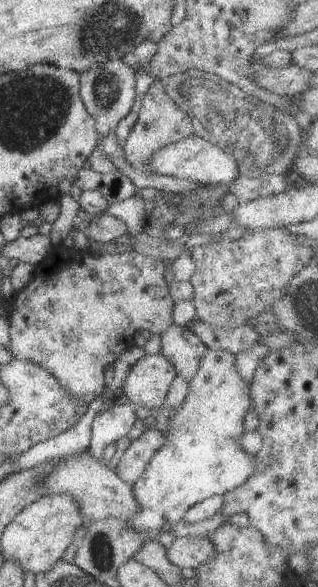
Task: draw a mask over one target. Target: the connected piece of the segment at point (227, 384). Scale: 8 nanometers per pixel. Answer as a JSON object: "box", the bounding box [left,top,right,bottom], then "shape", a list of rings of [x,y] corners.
{"box":[125,349,255,542],"shape":[[[209,349],[201,360],[199,371],[189,382],[189,393],[185,401],[175,410],[171,419],[167,419],[169,428],[164,433],[163,446],[153,454],[153,460],[147,464],[145,474],[132,486],[133,496],[141,510],[125,522],[137,532],[141,532],[145,536],[145,542],[157,541],[163,532],[172,531],[179,522],[184,521],[185,512],[188,512],[189,508],[203,500],[224,496],[246,484],[253,476],[255,459],[237,442],[237,438],[244,434],[243,418],[249,410],[249,399],[250,390],[236,368],[236,358],[229,352]]]}

